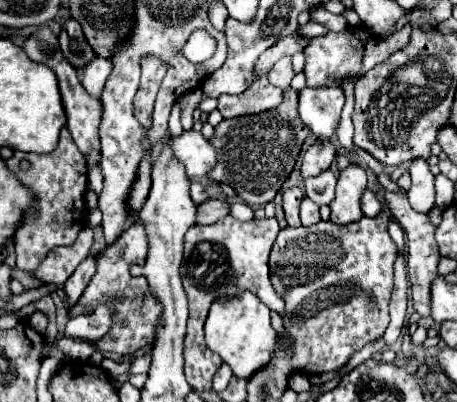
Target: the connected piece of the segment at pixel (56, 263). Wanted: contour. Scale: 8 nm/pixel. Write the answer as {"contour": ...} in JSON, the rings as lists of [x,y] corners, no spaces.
{"contour":[[[85,226],[79,232],[75,244],[53,248],[41,262],[41,266],[33,272],[33,276],[45,284],[63,286],[67,278],[75,272],[75,268],[89,256],[91,244],[93,244],[93,230]]]}

